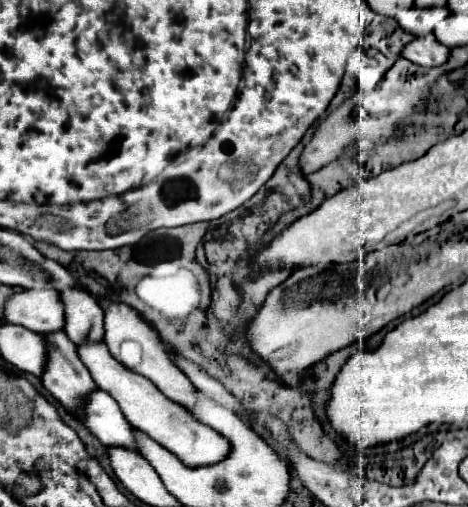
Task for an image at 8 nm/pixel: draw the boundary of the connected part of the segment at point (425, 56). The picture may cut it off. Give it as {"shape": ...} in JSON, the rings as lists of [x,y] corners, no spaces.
{"shape":[[[426,35],[416,37],[412,43],[408,43],[402,51],[402,57],[422,67],[440,67],[448,61],[450,49],[438,43],[434,35]]]}

